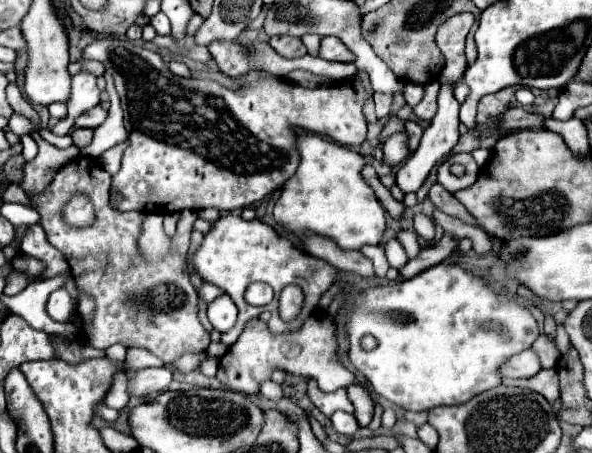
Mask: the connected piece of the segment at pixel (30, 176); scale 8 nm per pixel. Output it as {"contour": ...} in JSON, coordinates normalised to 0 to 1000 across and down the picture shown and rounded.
{"contour":[[[63,294],[56,298],[56,307],[66,320],[66,338],[56,355],[49,355],[42,364],[42,391],[35,400],[35,413],[42,417],[42,426],[59,426],[59,422],[73,422],[90,386],[113,364],[120,351],[127,351],[133,342],[133,329],[127,320],[120,320],[117,329],[96,329],[90,320],[83,320],[76,307],[69,307]]]}

